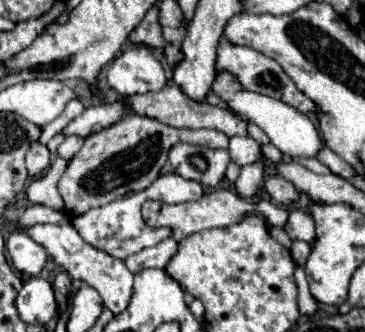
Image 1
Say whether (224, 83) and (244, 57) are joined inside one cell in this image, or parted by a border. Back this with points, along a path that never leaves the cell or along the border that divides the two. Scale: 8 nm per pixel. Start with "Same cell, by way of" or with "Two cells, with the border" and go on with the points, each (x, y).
Two cells, with the border (218, 73), (229, 72), (245, 90), (282, 100), (285, 104), (290, 104), (302, 113)

